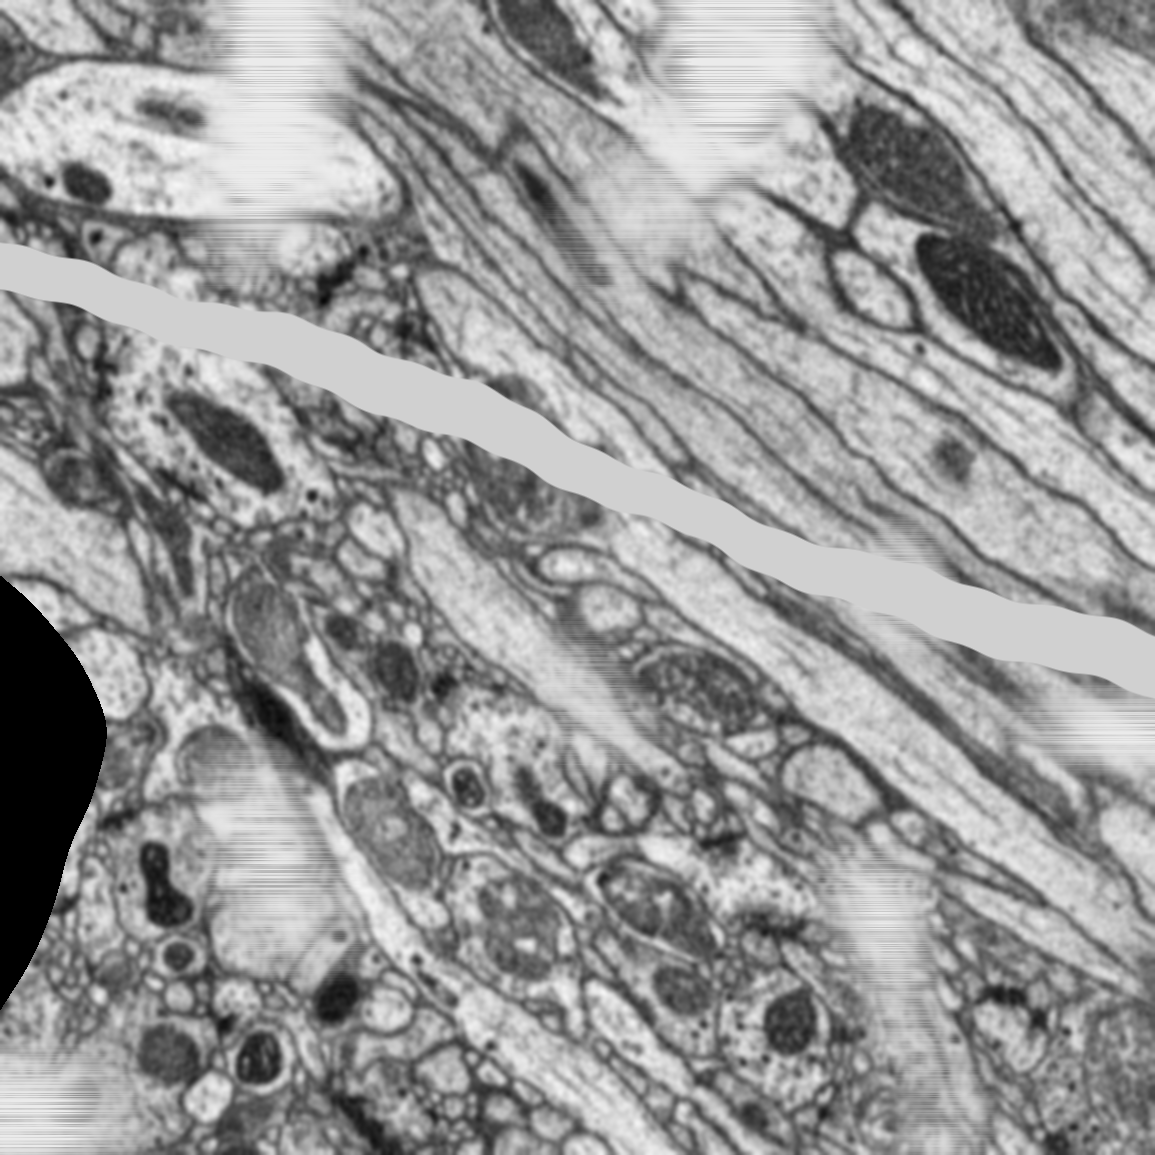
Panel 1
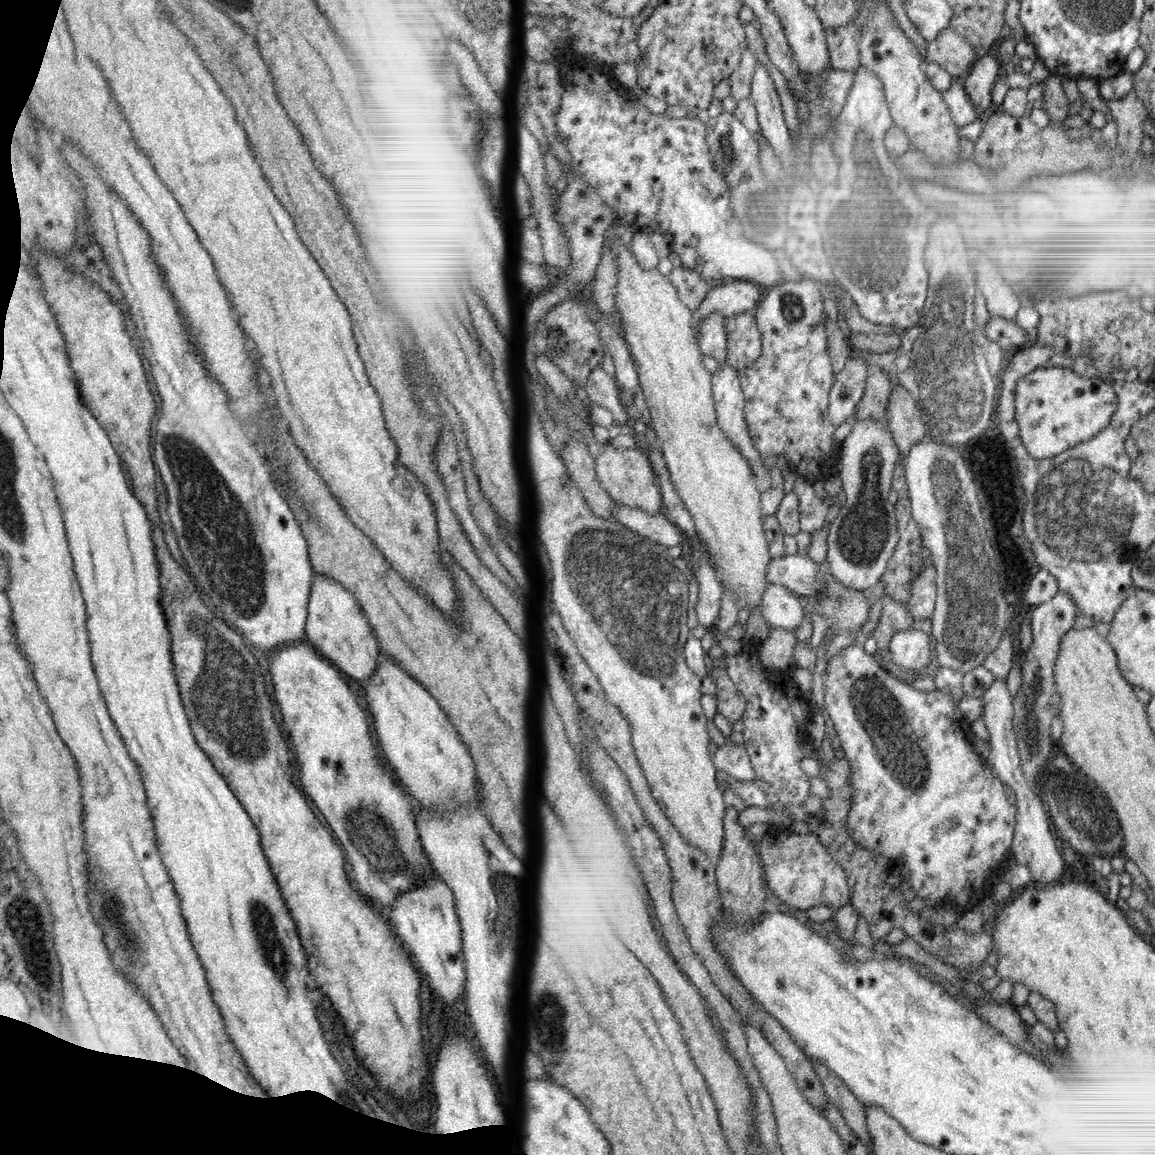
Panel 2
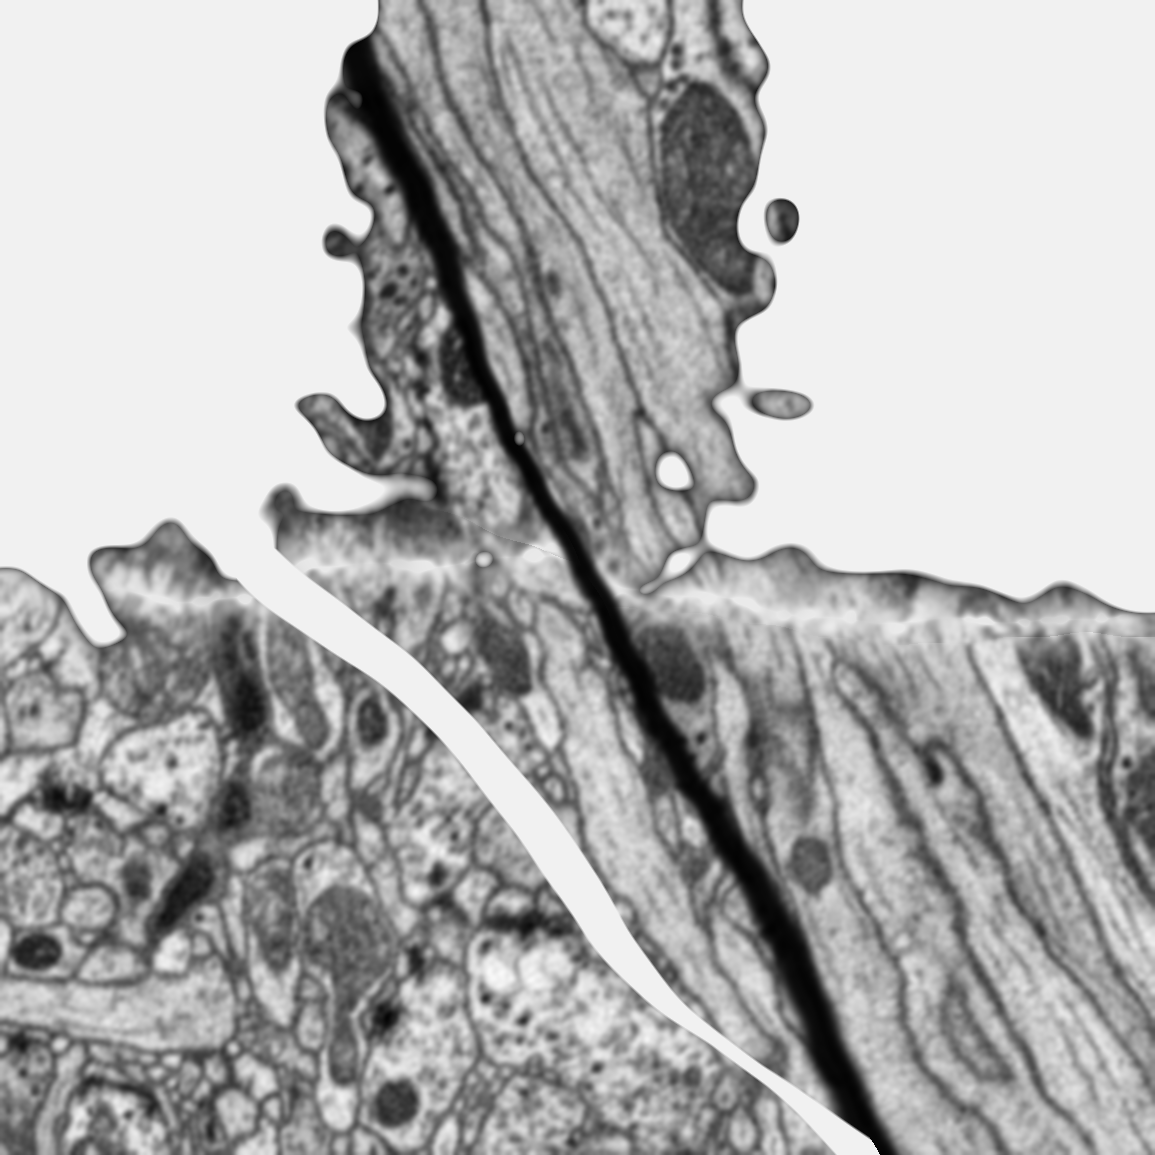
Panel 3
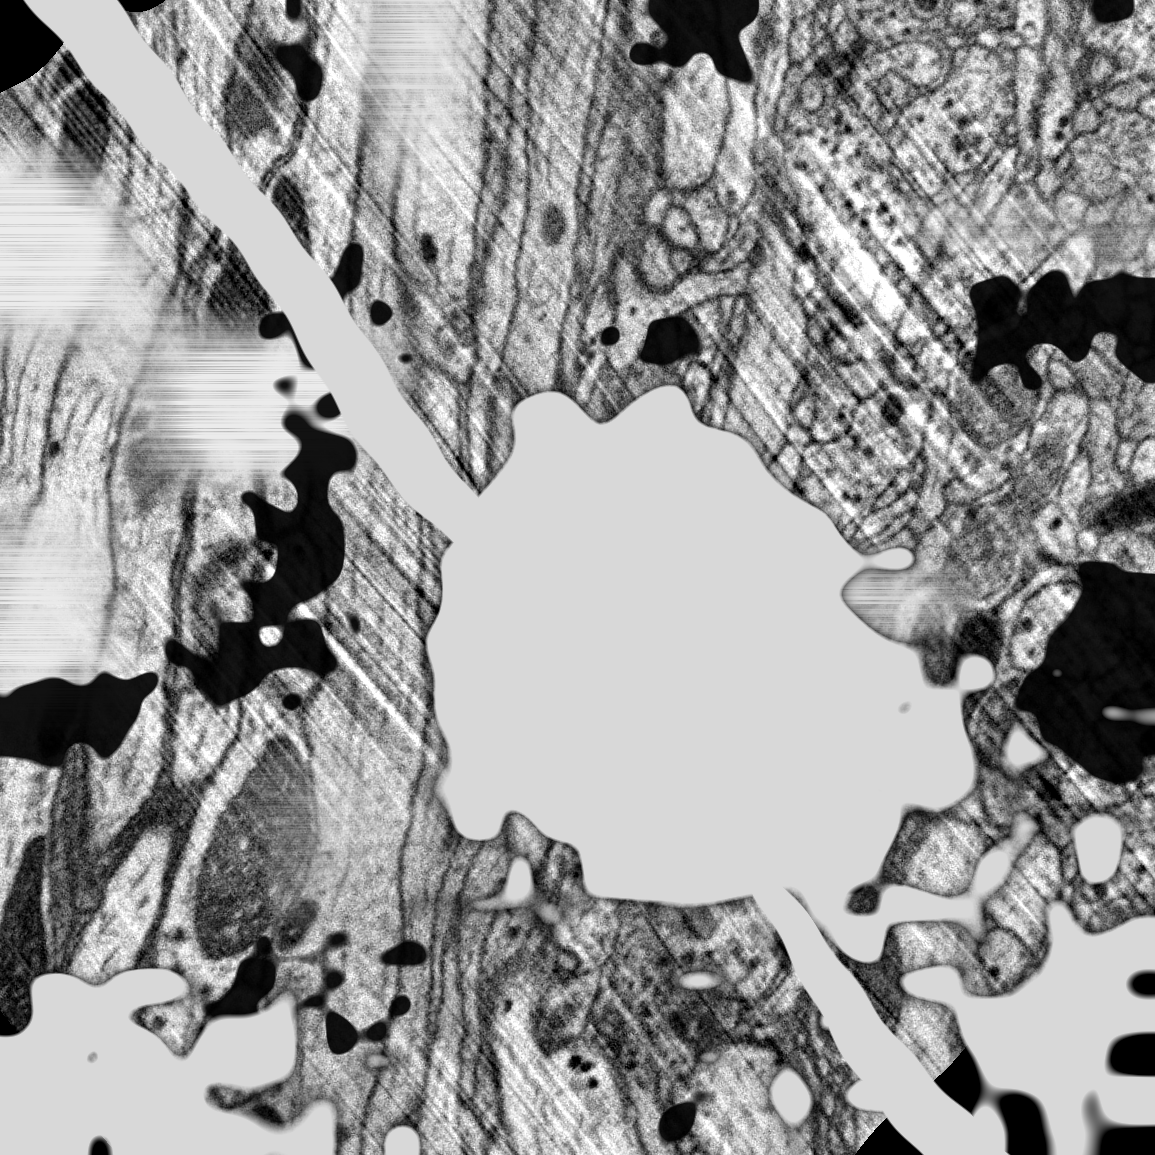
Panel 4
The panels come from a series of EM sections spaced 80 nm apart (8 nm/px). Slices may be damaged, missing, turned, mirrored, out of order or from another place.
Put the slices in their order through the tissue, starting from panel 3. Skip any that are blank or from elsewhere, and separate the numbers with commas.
3, 4, 2, 1

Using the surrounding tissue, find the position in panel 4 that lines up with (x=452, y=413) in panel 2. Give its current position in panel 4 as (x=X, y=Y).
(x=520, y=302)

